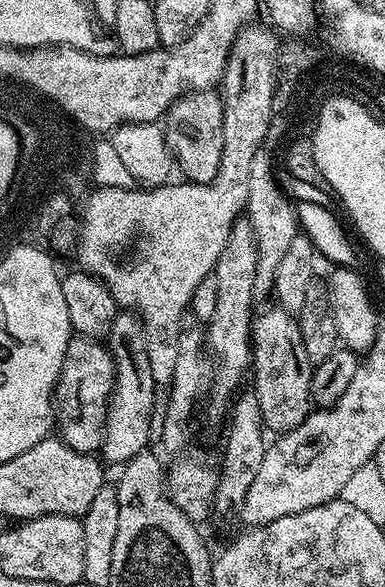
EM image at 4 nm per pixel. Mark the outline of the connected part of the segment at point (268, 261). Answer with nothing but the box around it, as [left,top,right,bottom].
[245,150,300,296]

